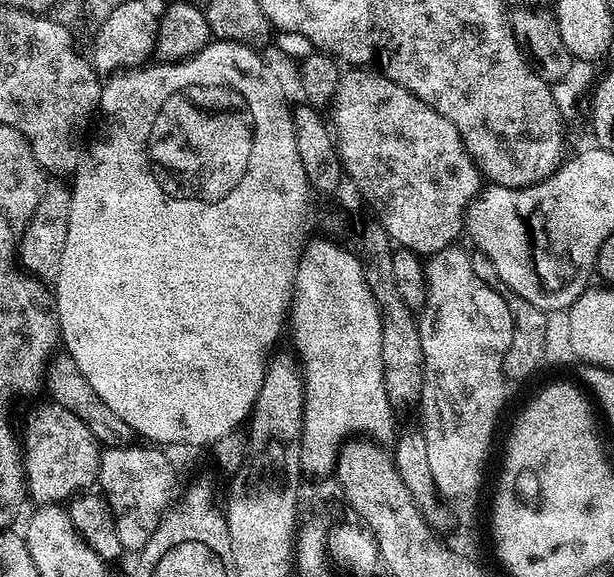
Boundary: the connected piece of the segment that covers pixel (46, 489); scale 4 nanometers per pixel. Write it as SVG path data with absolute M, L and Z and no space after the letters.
M52 402L37 404L25 416L25 429L19 432L19 453L25 471L25 487L28 499L34 500L37 506L61 506L94 487L98 464L101 461L102 449L97 439L71 414L71 410L63 410L63 406Z

